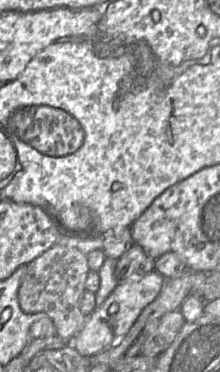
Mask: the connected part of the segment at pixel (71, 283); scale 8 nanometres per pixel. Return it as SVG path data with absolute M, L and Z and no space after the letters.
M55 243L27 264L27 273L18 290L21 310L25 313L46 313L64 344L70 340L73 342L73 337L82 329L87 318L80 310L79 300L85 290L89 270L86 254L75 247Z

